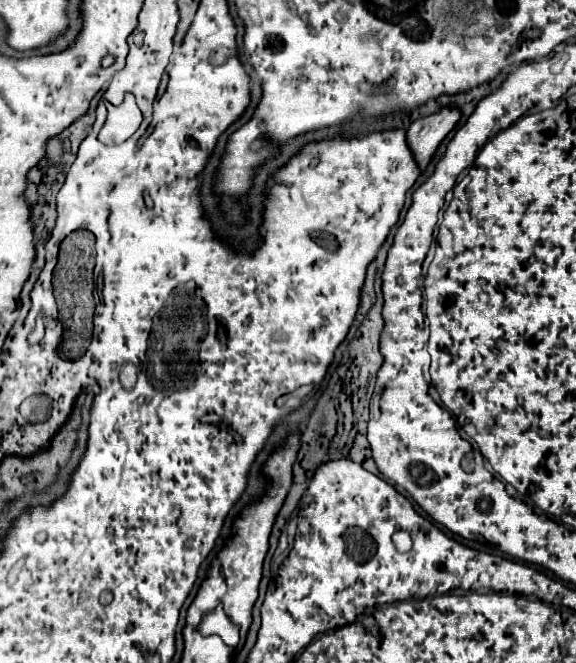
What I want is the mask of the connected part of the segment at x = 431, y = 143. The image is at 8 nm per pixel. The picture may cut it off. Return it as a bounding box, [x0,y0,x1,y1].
[407,109,459,171]

